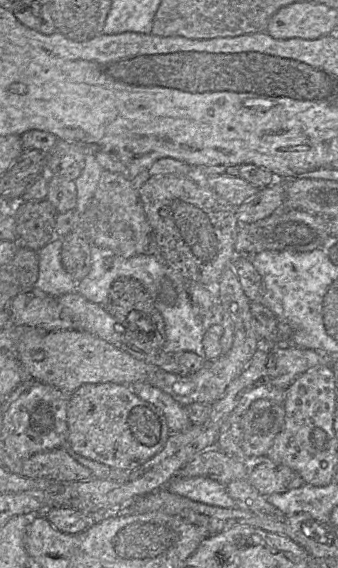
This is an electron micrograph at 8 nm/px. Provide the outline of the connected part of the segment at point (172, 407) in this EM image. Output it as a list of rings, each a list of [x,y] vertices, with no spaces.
[[[136,382],[130,387],[142,400],[153,404],[163,412],[171,434],[185,431],[191,425],[185,406],[171,395],[148,382]]]

